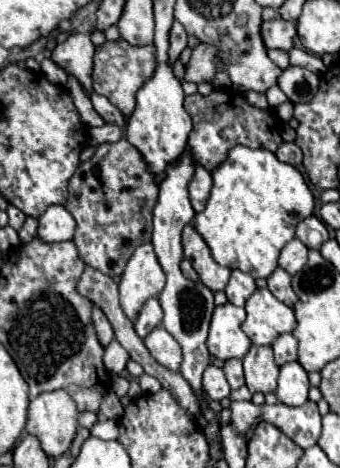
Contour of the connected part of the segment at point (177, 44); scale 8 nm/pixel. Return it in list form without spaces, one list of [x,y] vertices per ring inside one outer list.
[[[175,20],[169,32],[169,66],[173,66],[179,58],[179,54],[183,52],[183,48],[187,46],[187,32],[185,28]]]

